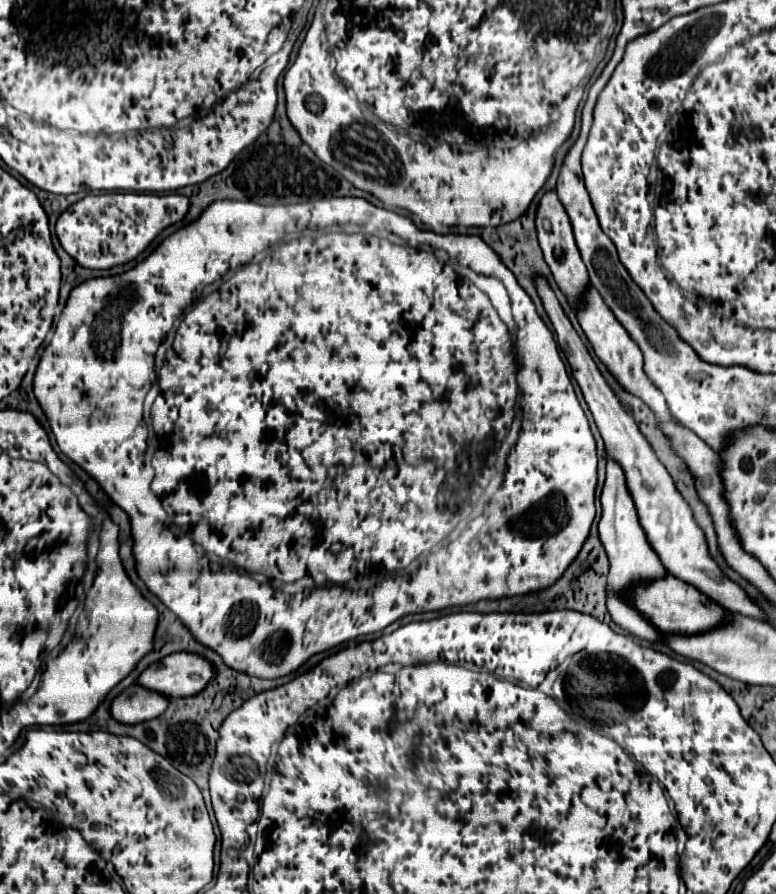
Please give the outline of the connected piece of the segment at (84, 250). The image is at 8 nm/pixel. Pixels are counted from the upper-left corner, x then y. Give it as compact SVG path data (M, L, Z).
M136 192L90 194L66 212L56 222L56 234L62 248L76 258L80 266L94 270L108 270L136 258L168 224L180 222L188 212L188 198L180 194L156 196Z

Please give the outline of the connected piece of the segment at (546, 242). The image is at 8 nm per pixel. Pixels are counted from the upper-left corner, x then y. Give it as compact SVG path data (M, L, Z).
M556 190L544 192L544 196L542 196L540 204L538 204L538 210L536 210L536 230L538 230L540 248L544 252L546 264L550 266L550 270L554 274L554 280L558 282L558 286L562 288L562 292L566 294L566 298L568 298L568 302L572 306L580 304L580 294L588 286L588 272L586 272L586 266L584 266L584 262L580 258L578 246L574 242L570 218L568 218L562 202L558 200Z

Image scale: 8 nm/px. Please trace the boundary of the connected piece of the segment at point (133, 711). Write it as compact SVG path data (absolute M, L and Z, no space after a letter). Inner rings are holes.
M140 686L126 688L120 692L112 704L110 704L110 714L114 720L122 724L138 724L156 718L162 714L168 706L168 698L152 690L142 690Z

